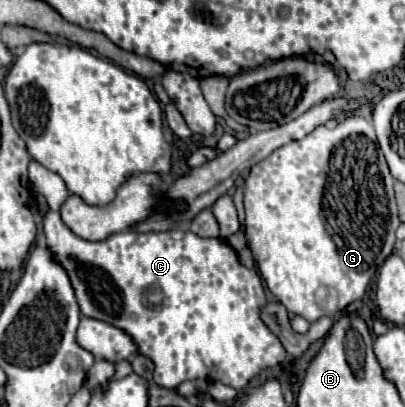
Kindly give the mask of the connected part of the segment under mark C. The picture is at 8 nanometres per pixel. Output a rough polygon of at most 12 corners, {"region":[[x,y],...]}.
{"region":[[45,215],[81,313],[155,383],[239,391],[287,357],[223,239],[85,241]]}

